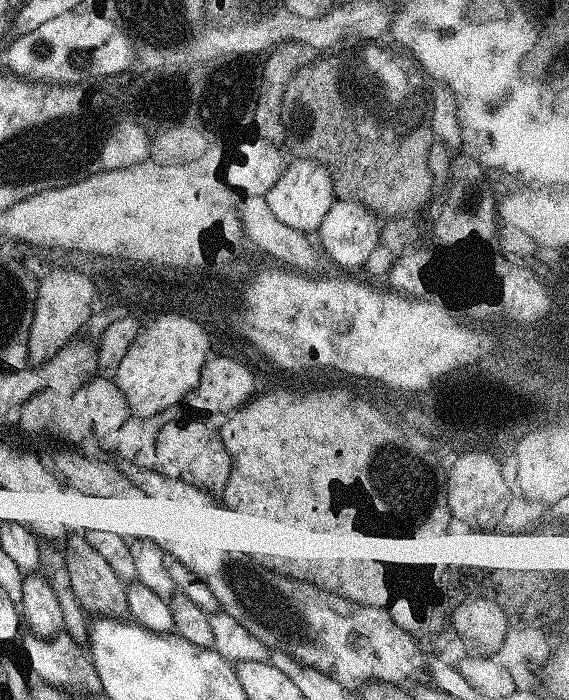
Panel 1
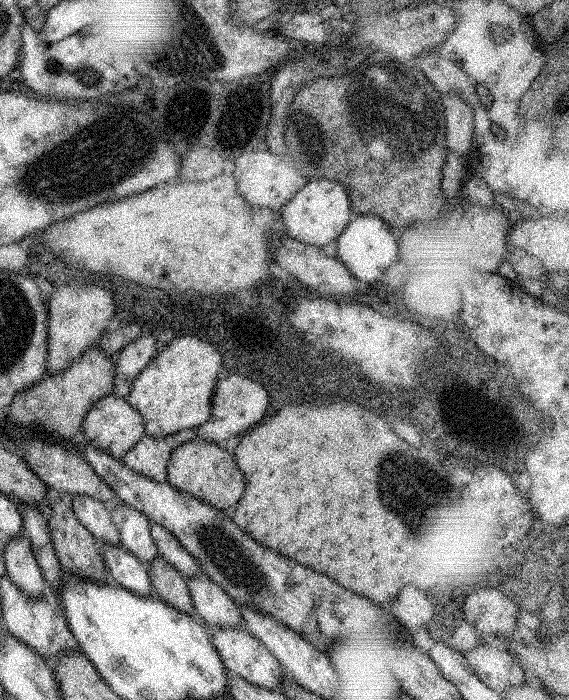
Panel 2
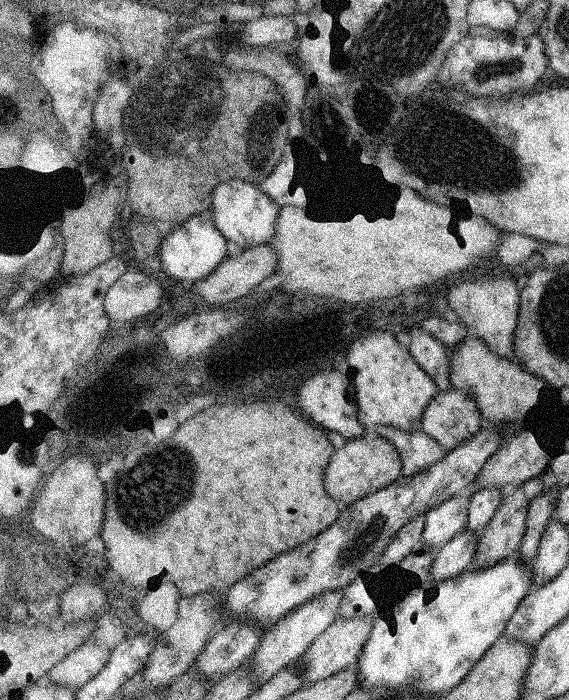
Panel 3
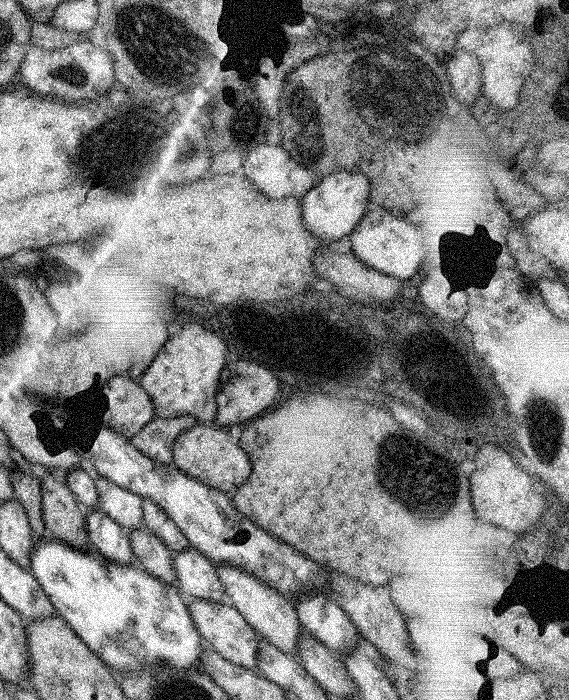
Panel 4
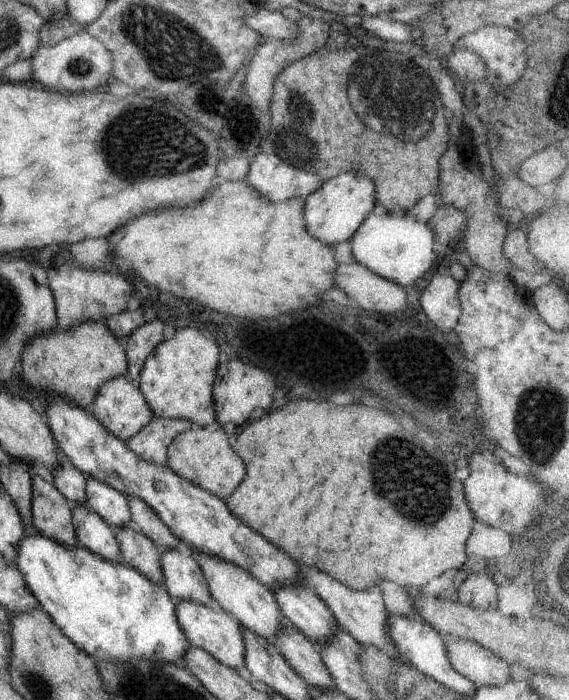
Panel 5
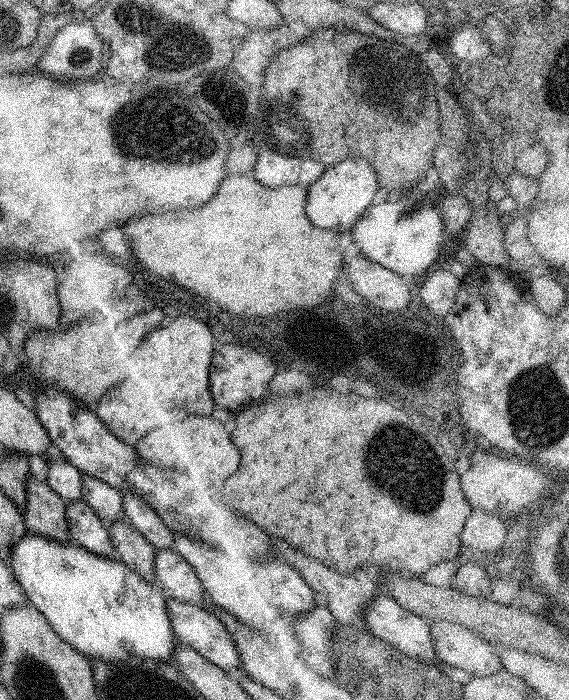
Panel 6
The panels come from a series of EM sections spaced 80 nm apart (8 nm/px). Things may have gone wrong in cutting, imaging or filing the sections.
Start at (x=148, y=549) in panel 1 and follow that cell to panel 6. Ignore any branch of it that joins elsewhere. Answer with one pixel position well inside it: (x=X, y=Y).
(x=103, y=500)

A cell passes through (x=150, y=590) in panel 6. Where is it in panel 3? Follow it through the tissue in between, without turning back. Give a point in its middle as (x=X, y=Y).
(x=428, y=642)

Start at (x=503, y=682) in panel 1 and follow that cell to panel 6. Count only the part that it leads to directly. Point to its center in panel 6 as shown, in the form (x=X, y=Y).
(x=456, y=646)

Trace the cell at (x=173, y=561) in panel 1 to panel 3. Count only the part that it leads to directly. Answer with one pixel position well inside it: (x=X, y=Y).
(x=410, y=536)

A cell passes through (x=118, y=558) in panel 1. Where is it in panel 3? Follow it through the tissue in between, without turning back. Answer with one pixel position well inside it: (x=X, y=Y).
(x=483, y=504)

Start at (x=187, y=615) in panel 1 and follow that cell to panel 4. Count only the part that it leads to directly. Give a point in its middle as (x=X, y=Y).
(x=152, y=556)

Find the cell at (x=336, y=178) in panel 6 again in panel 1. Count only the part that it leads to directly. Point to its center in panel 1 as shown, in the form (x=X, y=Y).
(x=300, y=198)

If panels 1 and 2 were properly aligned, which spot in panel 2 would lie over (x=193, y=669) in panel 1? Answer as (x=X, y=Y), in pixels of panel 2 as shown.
(x=182, y=645)

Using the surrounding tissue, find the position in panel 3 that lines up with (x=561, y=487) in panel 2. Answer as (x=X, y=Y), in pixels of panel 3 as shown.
(x=7, y=487)

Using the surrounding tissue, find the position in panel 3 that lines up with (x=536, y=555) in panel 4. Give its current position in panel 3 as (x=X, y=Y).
(x=36, y=561)

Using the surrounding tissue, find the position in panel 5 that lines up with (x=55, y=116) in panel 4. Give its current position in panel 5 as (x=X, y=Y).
(x=59, y=110)

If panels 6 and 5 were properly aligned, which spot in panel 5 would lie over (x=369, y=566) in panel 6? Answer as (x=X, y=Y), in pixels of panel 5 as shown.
(x=373, y=575)

